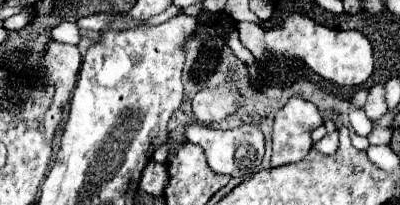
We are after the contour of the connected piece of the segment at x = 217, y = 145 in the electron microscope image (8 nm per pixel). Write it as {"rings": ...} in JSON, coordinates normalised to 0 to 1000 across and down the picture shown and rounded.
{"rings":[[[478,595],[478,605],[463,615],[458,683],[498,702],[513,732],[518,800],[523,800],[523,820],[533,839],[573,849],[583,868],[623,868],[633,839],[648,829],[648,800],[653,800],[653,780],[663,761],[658,644],[638,605],[613,605],[603,624],[558,644],[558,634],[538,634],[538,624],[518,624],[518,615],[503,615],[493,595]]]}

